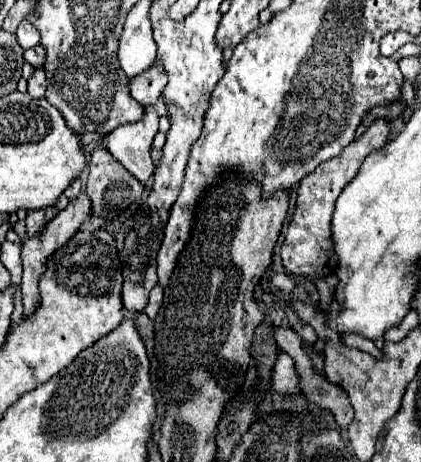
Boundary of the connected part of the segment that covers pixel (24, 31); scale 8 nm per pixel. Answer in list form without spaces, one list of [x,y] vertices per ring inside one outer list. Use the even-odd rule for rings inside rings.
[[[22,20],[22,24],[18,26],[16,30],[16,36],[18,36],[18,44],[28,50],[28,48],[36,48],[40,44],[40,36],[38,36],[38,30],[28,22],[28,20]]]

